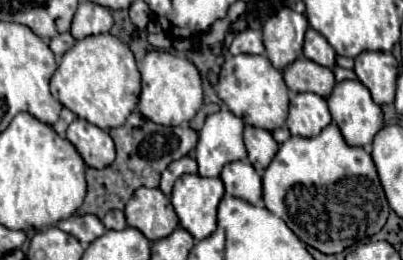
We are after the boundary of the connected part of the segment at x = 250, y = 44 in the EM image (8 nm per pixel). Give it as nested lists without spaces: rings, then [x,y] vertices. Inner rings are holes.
[[[260,30],[238,32],[230,44],[230,54],[264,54],[262,32]]]

